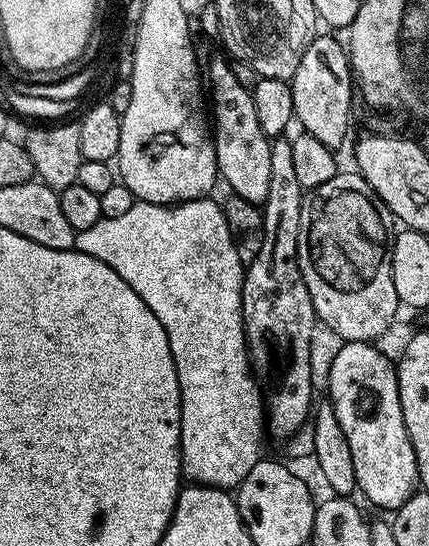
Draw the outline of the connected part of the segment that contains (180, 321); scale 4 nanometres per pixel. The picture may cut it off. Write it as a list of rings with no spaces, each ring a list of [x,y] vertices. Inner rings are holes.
[[[213,199],[185,201],[181,205],[156,205],[146,201],[137,201],[131,207],[131,211],[119,215],[119,219],[101,217],[99,223],[95,223],[95,227],[77,230],[75,248],[83,255],[91,255],[95,259],[107,263],[107,267],[111,267],[111,271],[115,271],[115,275],[119,275],[119,279],[123,279],[127,283],[127,287],[131,287],[131,291],[135,291],[135,295],[139,295],[139,299],[143,299],[143,303],[147,303],[147,307],[151,307],[151,311],[155,311],[155,319],[159,319],[159,323],[163,323],[163,331],[167,331],[181,392],[182,474],[190,482],[198,485],[210,485],[226,491],[236,490],[237,486],[243,483],[243,479],[247,479],[251,467],[255,467],[255,463],[259,463],[263,459],[264,453],[261,452],[265,449],[265,441],[267,442],[267,410],[263,404],[263,390],[251,368],[249,350],[245,348],[245,324],[241,310],[241,288],[245,278],[245,269],[239,259],[239,251],[231,239],[231,231],[227,227],[224,208],[218,202],[216,205]]]

